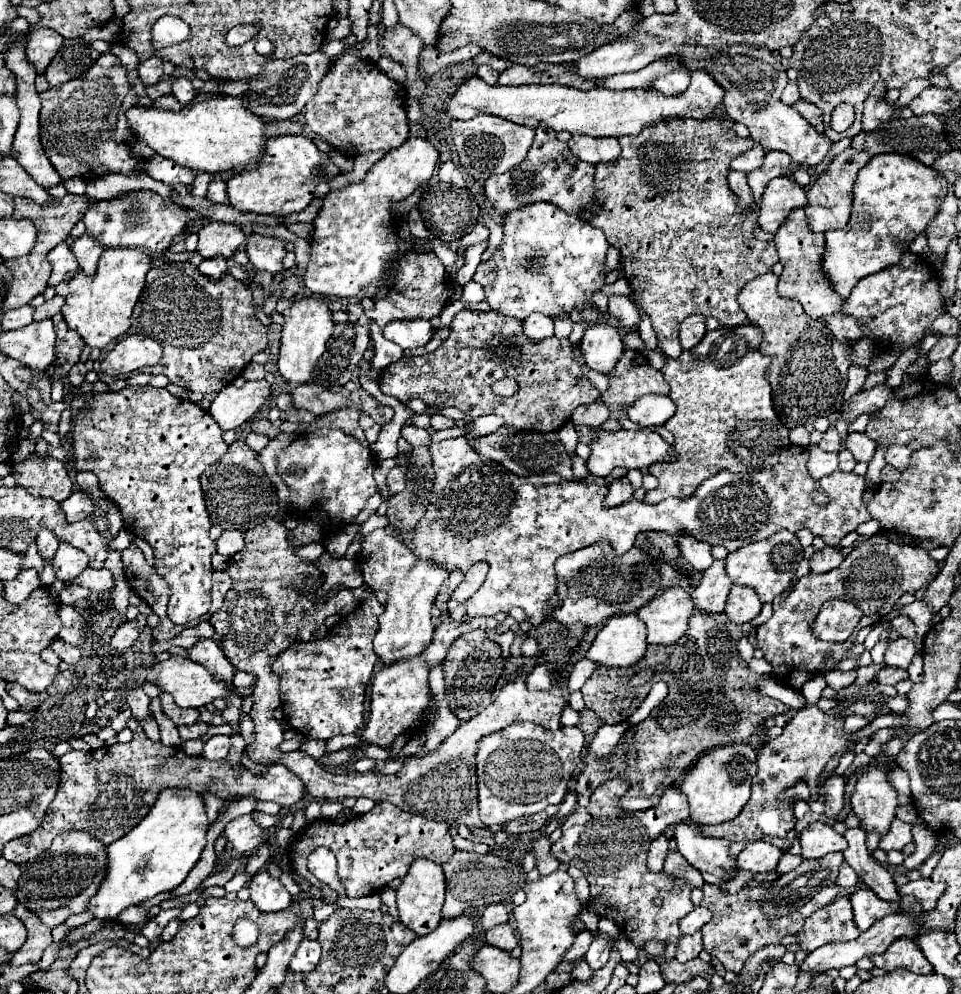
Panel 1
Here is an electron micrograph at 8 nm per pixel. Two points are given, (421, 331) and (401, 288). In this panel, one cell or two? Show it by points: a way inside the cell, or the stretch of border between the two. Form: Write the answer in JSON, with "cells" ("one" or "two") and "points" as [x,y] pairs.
{"cells":"two","points":[[383,328],[386,327],[390,322],[396,320],[422,319],[430,321]]}

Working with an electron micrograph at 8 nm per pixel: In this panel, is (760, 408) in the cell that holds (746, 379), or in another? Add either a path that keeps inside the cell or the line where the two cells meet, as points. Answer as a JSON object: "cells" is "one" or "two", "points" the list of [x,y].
{"cells":"one","points":[[749,398]]}

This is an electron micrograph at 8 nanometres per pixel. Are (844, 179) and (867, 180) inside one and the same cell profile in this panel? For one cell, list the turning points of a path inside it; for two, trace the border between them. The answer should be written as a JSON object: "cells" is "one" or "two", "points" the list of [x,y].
{"cells":"two","points":[[825,233],[841,230],[844,226],[847,226],[851,218],[854,186],[858,172],[868,164],[871,157]]}

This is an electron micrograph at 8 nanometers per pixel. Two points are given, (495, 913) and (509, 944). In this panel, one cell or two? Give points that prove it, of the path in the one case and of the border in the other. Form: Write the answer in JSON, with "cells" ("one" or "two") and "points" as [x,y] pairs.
{"cells":"two","points":[[485,930],[489,930],[490,928],[494,928],[494,926],[499,926],[511,922]]}

